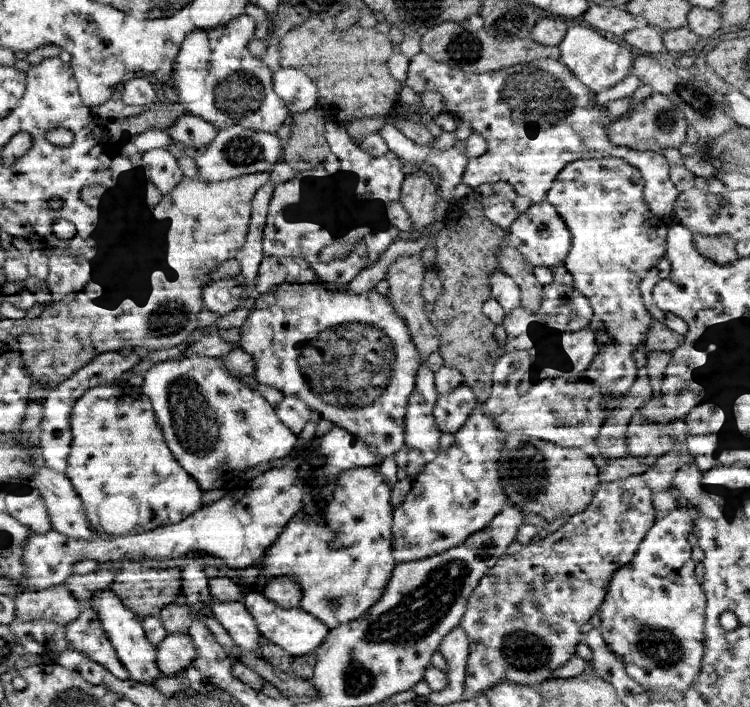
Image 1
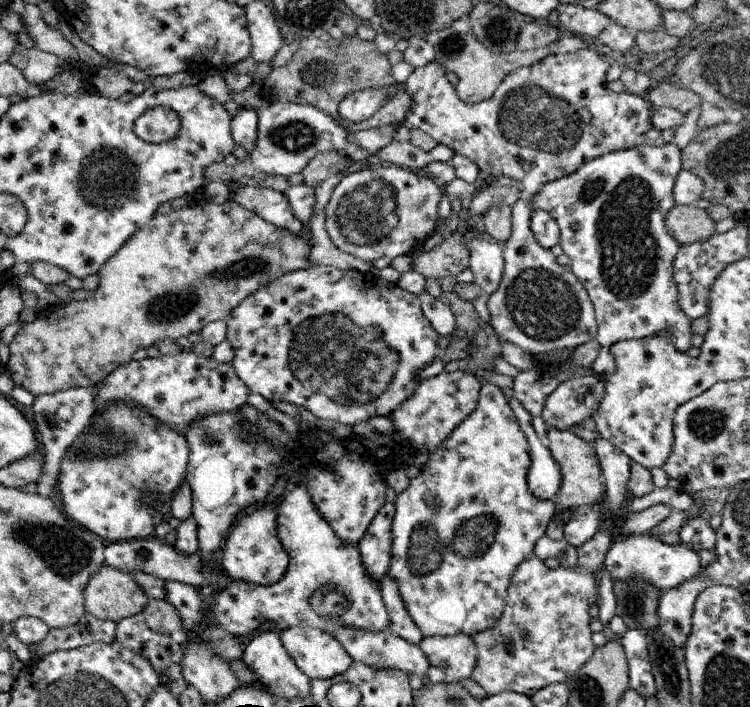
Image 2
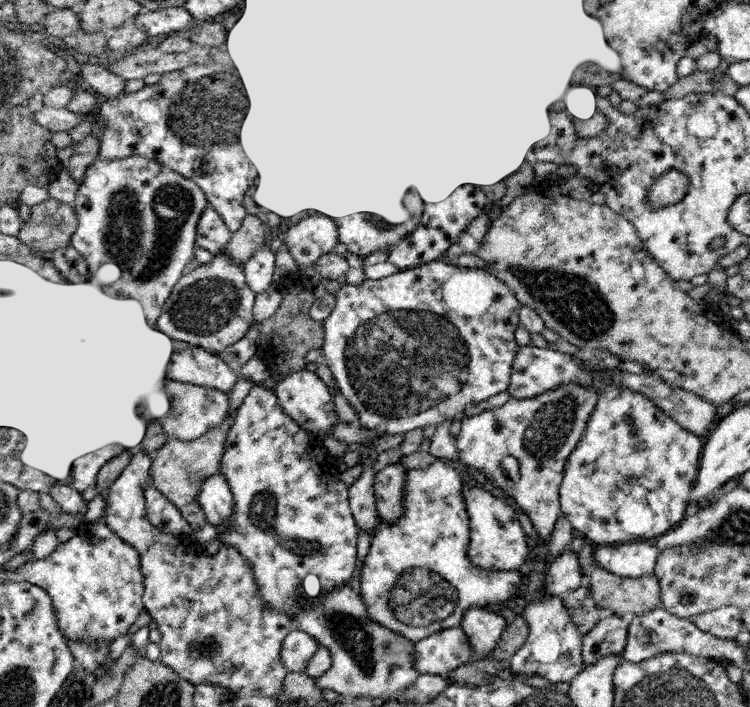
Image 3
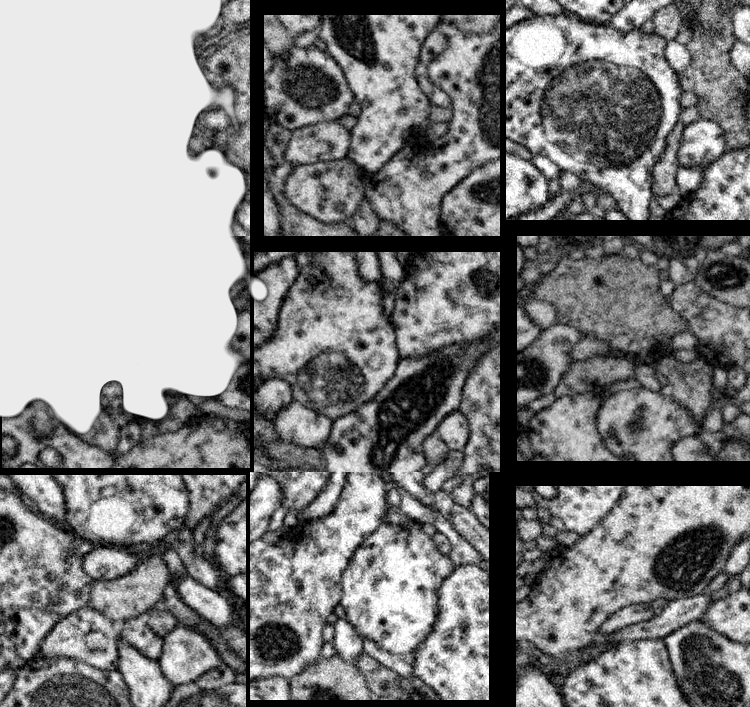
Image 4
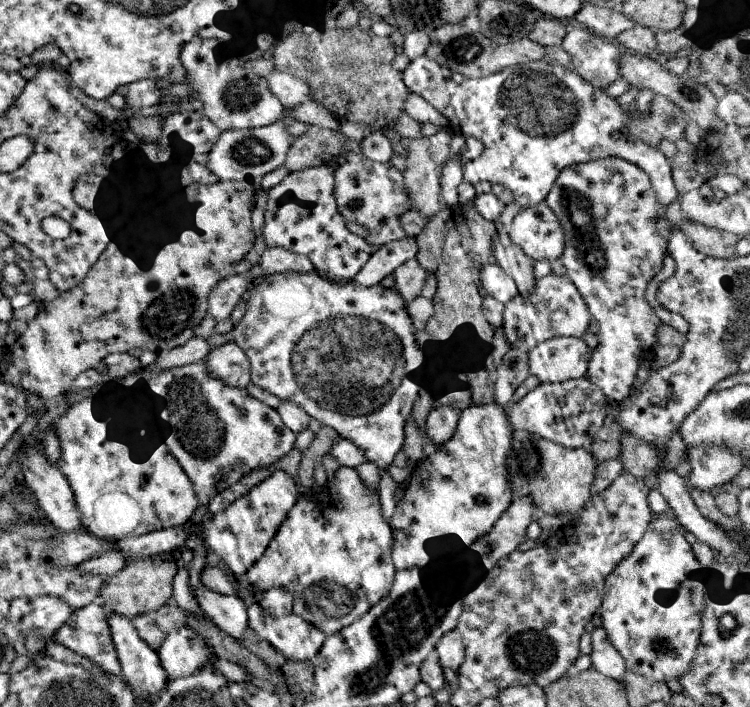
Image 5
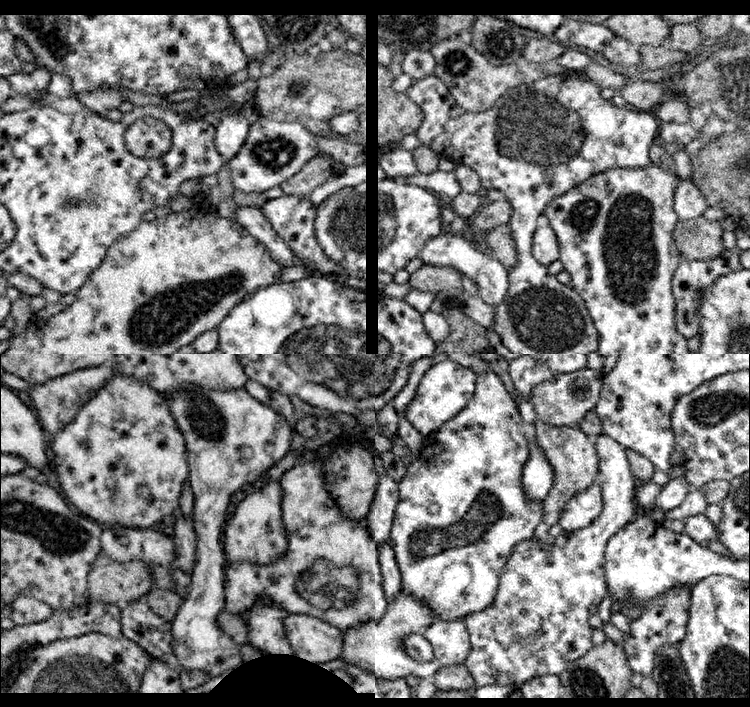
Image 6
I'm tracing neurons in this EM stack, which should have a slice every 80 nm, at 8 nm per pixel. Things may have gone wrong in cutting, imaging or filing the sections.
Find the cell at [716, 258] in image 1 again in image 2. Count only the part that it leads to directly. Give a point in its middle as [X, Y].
[688, 224]

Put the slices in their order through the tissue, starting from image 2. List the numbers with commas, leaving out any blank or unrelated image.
2, 6, 3, 4, 5, 1

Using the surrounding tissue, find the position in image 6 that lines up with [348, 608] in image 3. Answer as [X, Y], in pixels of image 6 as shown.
[399, 598]

